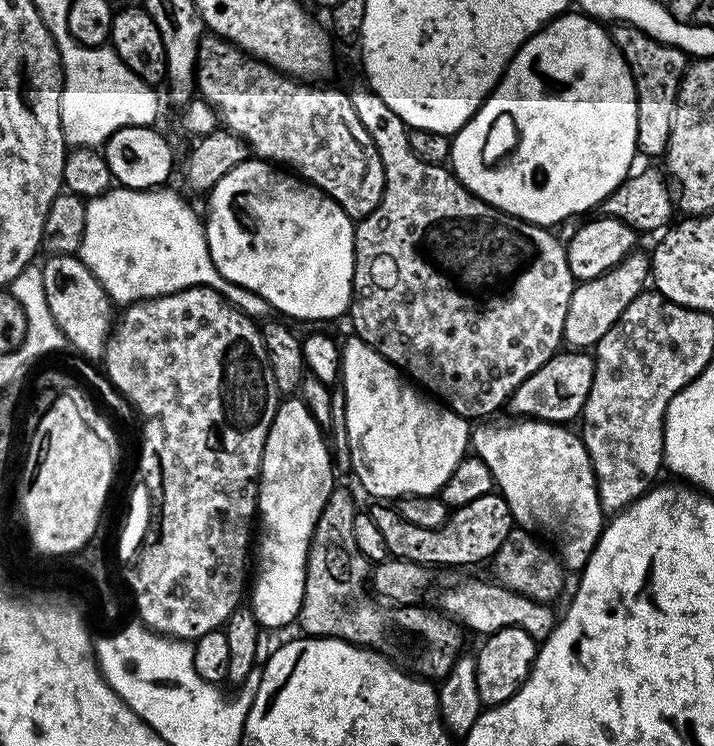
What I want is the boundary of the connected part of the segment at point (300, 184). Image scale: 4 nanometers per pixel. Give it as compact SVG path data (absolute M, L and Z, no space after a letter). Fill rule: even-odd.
M249 158L234 166L226 178L212 187L207 200L204 236L208 240L210 263L222 278L246 290L254 290L254 294L266 298L269 309L276 311L277 308L281 312L277 313L284 318L332 320L349 311L356 229L352 217L344 213L338 202L295 175L259 158Z

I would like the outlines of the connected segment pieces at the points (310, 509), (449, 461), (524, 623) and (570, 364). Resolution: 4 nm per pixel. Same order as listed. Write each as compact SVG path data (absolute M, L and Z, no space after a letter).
M299 398L281 399L276 405L276 413L274 414L274 422L270 426L270 434L266 434L264 453L262 454L262 466L260 467L260 479L258 481L258 520L259 523L264 523L264 533L261 536L259 533L258 544L260 540L260 549L257 552L255 549L254 552L254 575L250 580L250 600L252 596L250 609L261 629L284 628L287 624L295 625L297 623L300 608L304 605L304 587L306 586L306 570L308 569L308 547L312 545L312 535L316 529L316 523L332 493L334 487L332 476L334 477L332 453L329 441L326 439L325 429L318 426L314 414L310 414L310 410L306 407L303 400Z
M358 338L351 339L343 341L340 349L339 379L342 384L344 382L342 391L346 402L346 432L350 438L354 476L360 479L361 486L370 495L376 496L372 498L380 502L396 502L405 496L437 495L446 478L454 474L454 466L458 466L458 462L469 451L469 421L417 390L407 379L401 378L400 369L378 354L378 350Z
M464 576L461 580L446 585L444 593L440 596L441 606L439 605L443 615L451 617L469 633L480 632L481 637L491 636L493 632L503 628L518 627L538 640L543 639L556 622L554 616L550 617L551 607L547 603L518 595L503 584L489 580L479 580L476 576Z
M560 350L551 356L540 369L522 386L516 388L512 395L510 408L520 418L530 420L548 420L552 424L567 425L581 415L586 406L586 398L590 394L590 386L594 382L595 359L584 350Z

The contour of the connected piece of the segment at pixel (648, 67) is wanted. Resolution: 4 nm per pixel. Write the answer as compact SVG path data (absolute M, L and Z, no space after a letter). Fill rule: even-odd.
M616 22L611 25L610 35L612 43L624 55L624 61L628 63L628 68L632 72L632 80L636 84L636 105L638 106L637 149L643 155L645 152L648 156L663 157L664 150L668 147L668 139L672 129L672 115L676 109L676 93L680 87L680 76L676 73L681 71L682 64L672 60L674 52L671 47L653 46L649 37L645 36L638 28L631 27L623 22ZM664 64L668 64L670 71L677 71L674 76L664 76L668 72L668 68Z

